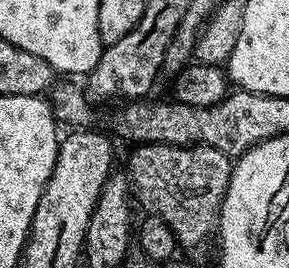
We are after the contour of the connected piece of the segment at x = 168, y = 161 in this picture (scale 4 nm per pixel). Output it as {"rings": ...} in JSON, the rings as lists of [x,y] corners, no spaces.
{"rings":[[[157,142],[140,144],[133,150],[136,151],[128,158],[126,177],[135,201],[169,226],[181,251],[200,250],[211,238],[213,241],[233,159],[213,146],[167,146]]]}

